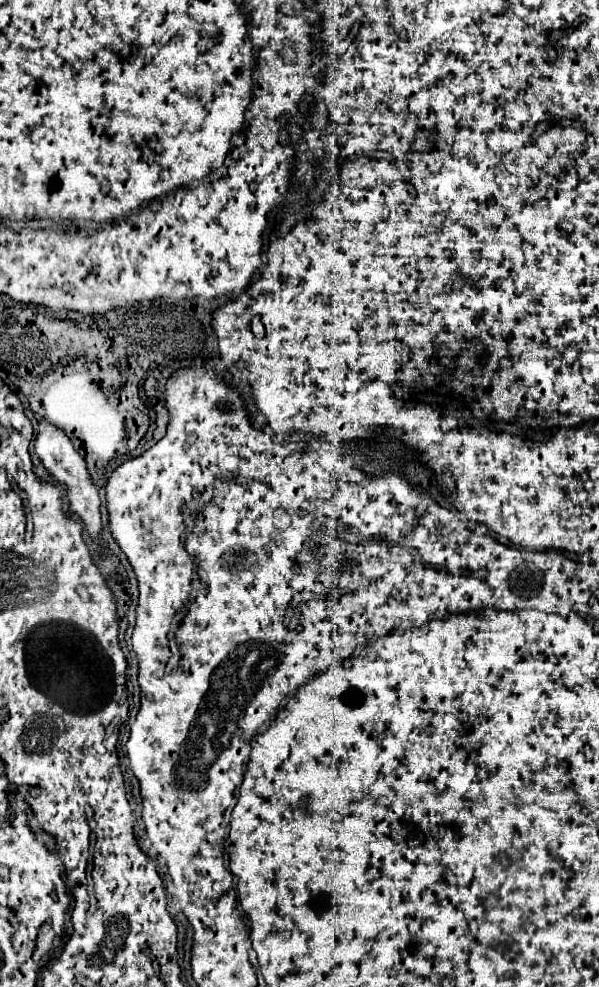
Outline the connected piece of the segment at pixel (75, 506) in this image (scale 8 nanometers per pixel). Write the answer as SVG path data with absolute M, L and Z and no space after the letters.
M38 418L38 434L34 440L34 448L36 448L36 454L40 456L42 464L46 466L46 470L52 474L52 480L58 484L64 484L64 488L68 492L68 500L70 500L70 510L82 520L88 534L92 538L96 538L98 530L102 526L102 522L100 522L100 496L98 496L98 488L94 486L94 482L90 478L90 472L86 468L86 460L74 450L72 442L64 434L64 430L60 430L58 426L52 426L50 422L44 422L44 418Z

